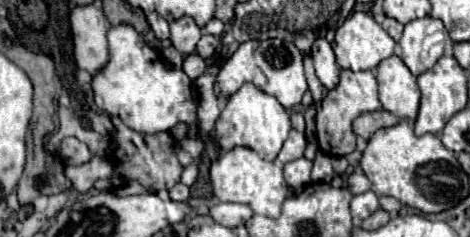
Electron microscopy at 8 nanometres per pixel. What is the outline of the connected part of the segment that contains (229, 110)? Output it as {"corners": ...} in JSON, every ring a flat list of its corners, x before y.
{"corners":[[244,84,224,106,216,120,216,140,222,150,232,150,236,146,248,146,256,150,264,160,276,160,278,152,282,150,284,140,288,138,290,114,288,110,274,98,260,92,252,84]]}

